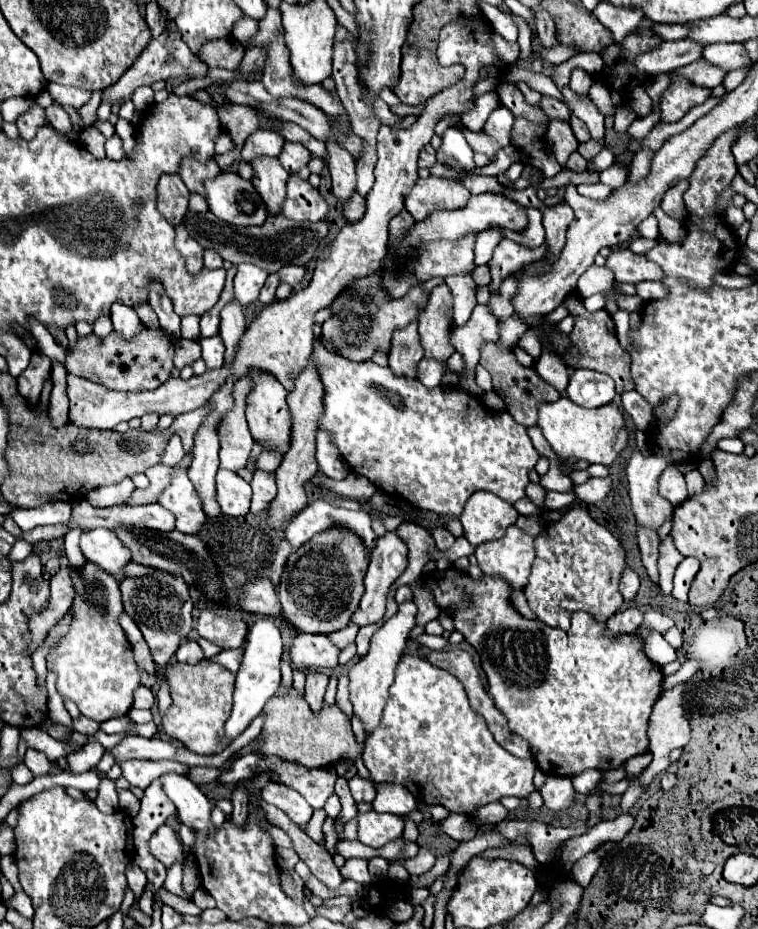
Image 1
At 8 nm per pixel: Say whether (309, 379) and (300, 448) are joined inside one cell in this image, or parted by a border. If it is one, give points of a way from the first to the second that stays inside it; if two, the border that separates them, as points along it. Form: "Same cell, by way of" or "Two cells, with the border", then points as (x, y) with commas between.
Same cell, by way of (310, 390)

